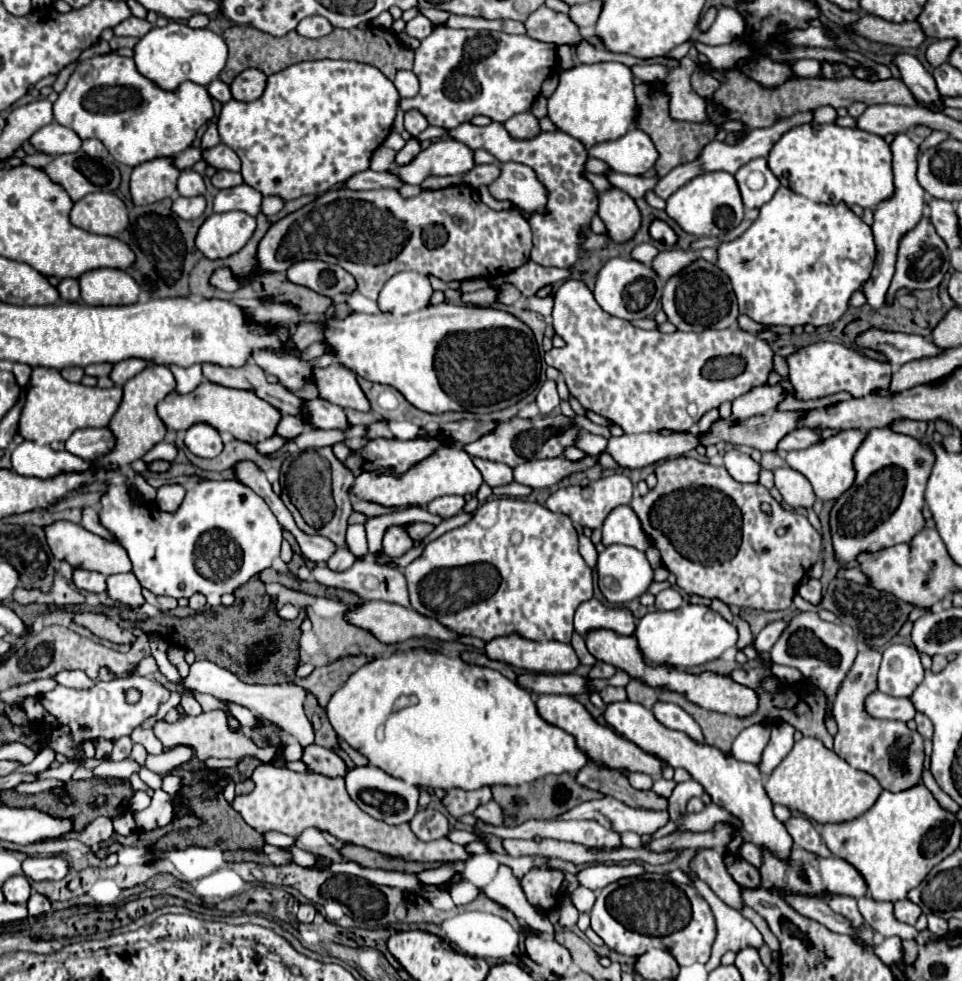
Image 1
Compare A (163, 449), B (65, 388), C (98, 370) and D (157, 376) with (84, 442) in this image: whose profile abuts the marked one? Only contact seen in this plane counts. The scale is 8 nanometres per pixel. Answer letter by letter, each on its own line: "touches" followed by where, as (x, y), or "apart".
A: apart
B: touches (84, 428)
C: apart
D: touches (111, 447)

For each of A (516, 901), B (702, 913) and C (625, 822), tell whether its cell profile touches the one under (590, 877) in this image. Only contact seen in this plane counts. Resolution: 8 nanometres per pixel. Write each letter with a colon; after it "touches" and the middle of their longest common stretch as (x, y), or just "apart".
A: apart
B: touches (619, 879)
C: apart

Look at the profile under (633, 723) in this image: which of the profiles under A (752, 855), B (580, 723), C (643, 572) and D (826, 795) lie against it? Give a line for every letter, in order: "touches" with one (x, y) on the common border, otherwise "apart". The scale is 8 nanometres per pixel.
A: touches (751, 840)
B: touches (636, 744)
C: apart
D: touches (766, 792)

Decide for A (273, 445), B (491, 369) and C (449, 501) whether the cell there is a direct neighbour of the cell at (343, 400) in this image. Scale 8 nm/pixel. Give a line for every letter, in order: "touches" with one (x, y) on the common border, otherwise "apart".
A: apart
B: touches (345, 367)
C: apart

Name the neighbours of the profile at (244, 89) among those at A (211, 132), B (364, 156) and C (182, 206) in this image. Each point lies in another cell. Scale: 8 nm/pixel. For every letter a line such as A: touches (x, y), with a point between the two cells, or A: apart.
A: apart
B: touches (256, 98)
C: apart

